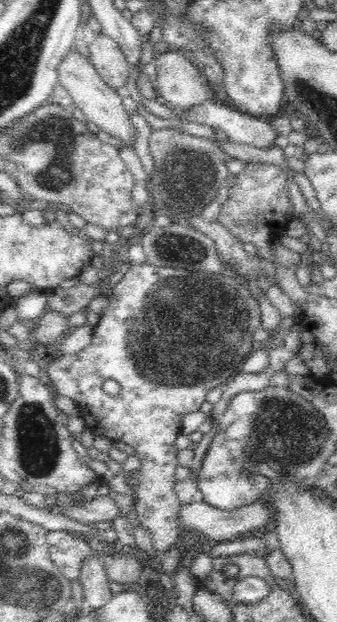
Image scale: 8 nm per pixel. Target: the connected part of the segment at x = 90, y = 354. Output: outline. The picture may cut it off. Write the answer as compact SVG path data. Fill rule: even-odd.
M130 262L129 270L124 274L122 281L112 289L107 298L109 300L109 307L101 314L98 324L94 327L91 344L85 350L81 350L81 352L75 355L50 356L43 363L43 367L49 373L49 379L55 385L56 394L67 396L67 398L73 400L75 406L78 408L78 414L85 422L86 430L91 431L95 436L106 437L112 442L117 440L123 441L126 445L135 449L135 453L141 459L141 466L138 470L137 478L139 483L136 486L136 503L134 507L137 511L140 524L151 533L151 539L153 539L152 547L155 548L156 554L161 557L167 550L171 550L171 548L180 542L180 534L183 532L183 529L179 528L179 524L177 524L177 512L179 512L182 504L179 502L174 491L174 484L177 482L175 468L179 465L177 462L179 450L175 446L175 441L177 436L181 435L182 417L185 414L197 412L201 408L201 404L206 401L205 394L209 390L221 386L223 382L226 385L230 380L234 379L235 375L242 371L243 362L253 350L254 333L260 327L260 305L257 303L257 298L253 298L253 294L250 294L247 281L239 279L238 276L220 276L219 274L205 271L158 267L154 264L149 265L147 262ZM106 380L114 380L119 384L119 391L116 395L109 395L103 391L103 384Z

